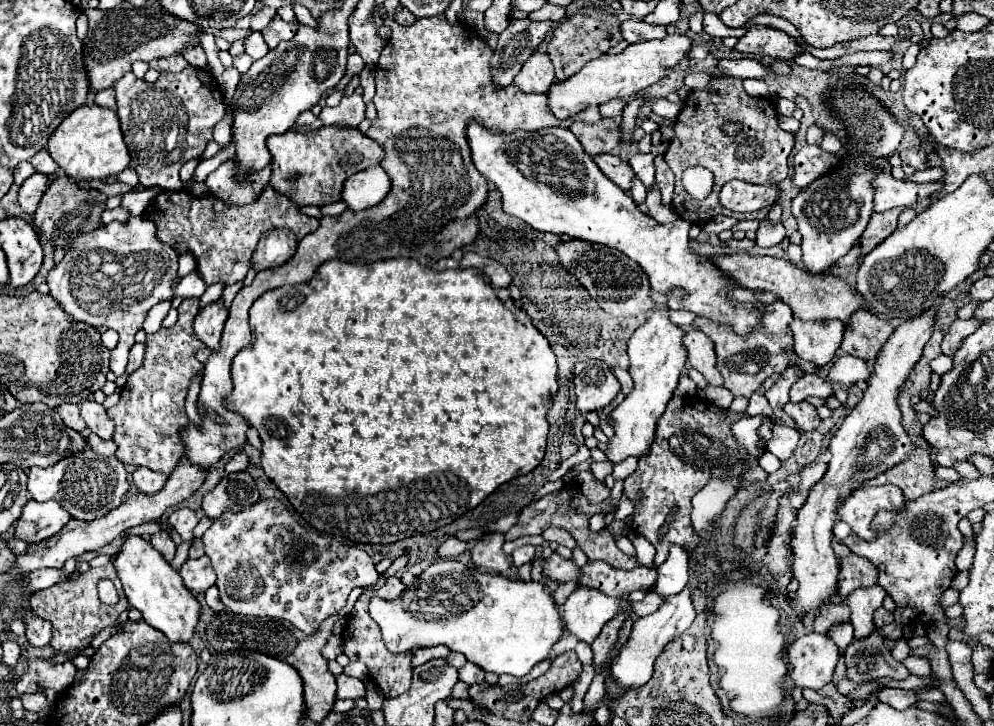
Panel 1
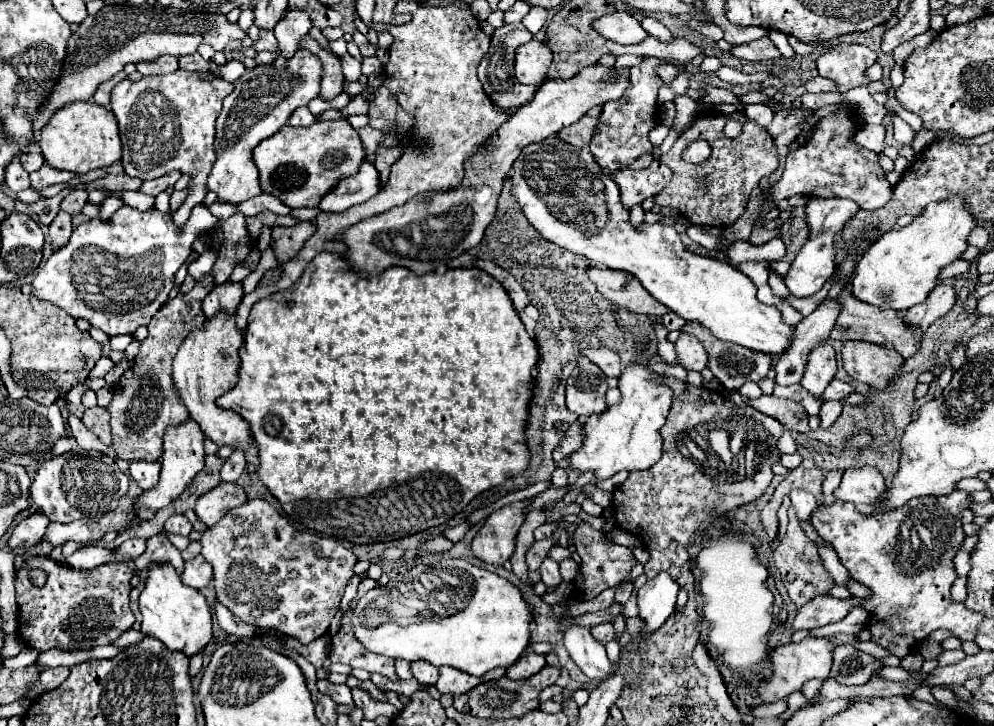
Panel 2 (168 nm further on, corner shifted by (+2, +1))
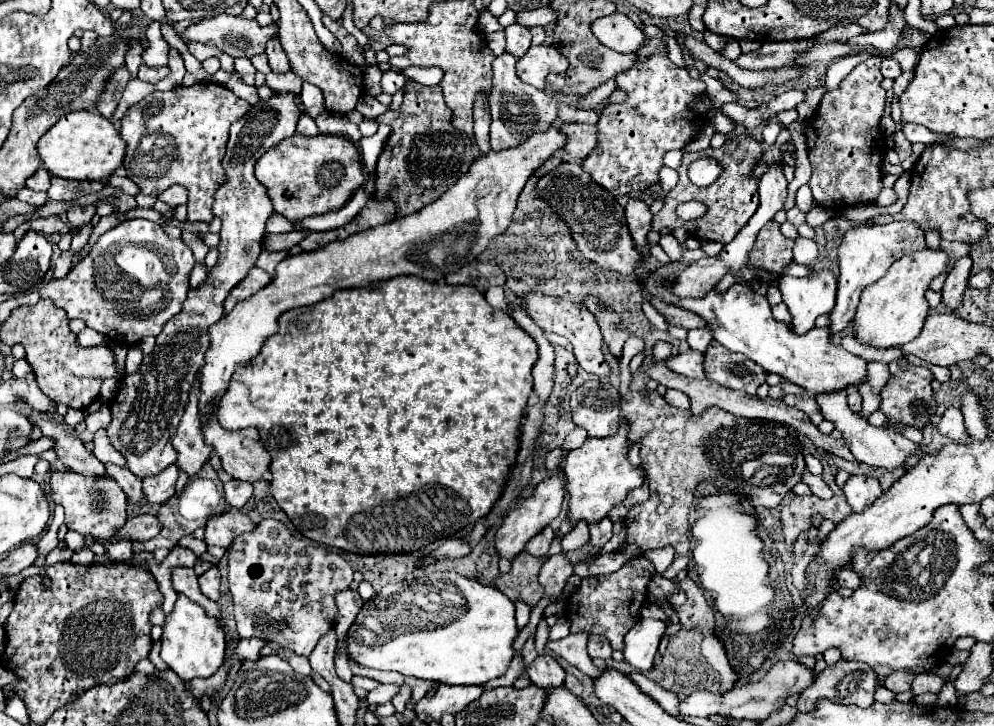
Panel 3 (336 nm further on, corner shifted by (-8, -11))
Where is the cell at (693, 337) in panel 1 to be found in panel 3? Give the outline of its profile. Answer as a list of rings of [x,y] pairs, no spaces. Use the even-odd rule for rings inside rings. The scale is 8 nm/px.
[[[686,351],[682,355],[674,355],[670,359],[666,359],[666,365],[668,369],[680,373],[680,375],[686,375],[686,377],[692,377],[692,379],[704,379],[704,355],[696,353],[696,351]]]

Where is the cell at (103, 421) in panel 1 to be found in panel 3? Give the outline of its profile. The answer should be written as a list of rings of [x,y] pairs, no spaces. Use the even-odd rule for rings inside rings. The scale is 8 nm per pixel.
[[[100,429],[94,433],[94,457],[102,463],[114,463],[118,467],[126,465],[126,459],[110,445],[110,439],[106,435],[106,429]]]

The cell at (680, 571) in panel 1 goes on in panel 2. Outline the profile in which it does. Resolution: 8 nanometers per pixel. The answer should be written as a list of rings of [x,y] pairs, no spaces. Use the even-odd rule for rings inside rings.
[[[658,573],[636,593],[640,607],[638,615],[646,621],[648,633],[656,631],[674,613],[678,589],[680,585],[676,579],[672,579],[668,573]]]

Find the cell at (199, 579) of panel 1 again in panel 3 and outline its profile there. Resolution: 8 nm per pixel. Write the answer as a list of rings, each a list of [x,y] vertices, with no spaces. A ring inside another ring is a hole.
[[[212,567],[204,575],[200,575],[198,579],[200,579],[200,591],[208,599],[218,601],[218,597],[220,597],[220,571],[216,567]]]

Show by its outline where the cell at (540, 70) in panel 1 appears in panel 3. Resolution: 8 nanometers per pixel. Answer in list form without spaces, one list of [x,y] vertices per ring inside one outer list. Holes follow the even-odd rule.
[[[532,45],[528,53],[516,61],[518,77],[536,89],[544,89],[546,75],[562,73],[566,69],[568,59],[552,45]]]

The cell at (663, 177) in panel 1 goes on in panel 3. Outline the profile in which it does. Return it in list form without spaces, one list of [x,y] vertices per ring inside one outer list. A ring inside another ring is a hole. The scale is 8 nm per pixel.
[[[630,199],[626,203],[626,223],[628,223],[630,235],[634,237],[636,247],[646,245],[646,235],[650,231],[650,219],[652,219],[652,213],[644,201]]]

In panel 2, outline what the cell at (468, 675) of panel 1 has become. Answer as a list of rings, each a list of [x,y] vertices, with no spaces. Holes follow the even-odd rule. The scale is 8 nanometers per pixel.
[[[440,667],[440,679],[436,681],[436,687],[440,693],[452,693],[452,695],[462,695],[470,689],[474,689],[476,685],[480,685],[482,679],[480,677],[472,677],[460,669],[452,669],[452,667]]]

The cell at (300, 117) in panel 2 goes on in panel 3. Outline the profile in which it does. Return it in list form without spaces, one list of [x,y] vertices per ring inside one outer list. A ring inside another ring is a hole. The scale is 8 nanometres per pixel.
[[[302,115],[298,119],[298,125],[296,125],[296,133],[298,135],[308,135],[308,137],[314,137],[318,135],[318,127],[314,123],[314,119],[310,115]]]

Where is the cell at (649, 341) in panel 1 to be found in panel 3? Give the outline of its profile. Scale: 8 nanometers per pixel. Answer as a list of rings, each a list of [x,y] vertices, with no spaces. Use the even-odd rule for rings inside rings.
[[[620,423],[620,429],[612,437],[604,439],[586,439],[582,447],[568,451],[564,459],[564,473],[566,473],[566,493],[570,497],[568,501],[568,513],[572,525],[586,521],[596,523],[604,519],[618,503],[626,499],[626,493],[642,485],[642,471],[640,467],[632,467],[628,463],[628,425]]]

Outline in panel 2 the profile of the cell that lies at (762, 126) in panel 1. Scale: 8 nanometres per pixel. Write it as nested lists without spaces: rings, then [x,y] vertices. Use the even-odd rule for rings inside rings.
[[[714,111],[714,113],[704,113],[704,115],[696,117],[692,127],[676,139],[672,149],[668,153],[664,153],[660,157],[660,161],[666,163],[674,175],[672,175],[672,181],[668,183],[668,187],[664,187],[664,191],[658,193],[656,203],[660,207],[678,209],[680,213],[686,215],[686,221],[692,225],[722,229],[726,225],[732,225],[732,221],[736,221],[736,217],[740,217],[740,213],[744,213],[744,205],[746,205],[752,189],[756,185],[760,185],[760,179],[770,177],[770,171],[774,173],[778,169],[778,149],[774,145],[774,137],[764,127],[760,127],[756,123],[748,123],[744,113],[736,111],[732,115],[720,115],[718,111]],[[728,119],[740,119],[744,123],[744,133],[736,141],[728,141],[722,137],[722,127]],[[698,139],[706,139],[710,143],[712,155],[700,165],[686,163],[682,159],[682,153],[692,141],[698,141]],[[702,175],[708,177],[706,191],[700,191],[696,187],[696,179]]]

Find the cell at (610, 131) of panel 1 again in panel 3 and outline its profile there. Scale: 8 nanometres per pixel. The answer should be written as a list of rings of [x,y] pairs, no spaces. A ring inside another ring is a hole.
[[[562,123],[562,133],[566,133],[566,145],[558,149],[558,153],[552,153],[558,161],[568,163],[582,163],[588,153],[596,147],[596,127],[588,123]]]

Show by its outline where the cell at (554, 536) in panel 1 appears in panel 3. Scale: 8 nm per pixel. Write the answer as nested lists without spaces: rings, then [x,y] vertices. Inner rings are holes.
[[[546,527],[546,529],[542,529],[534,539],[530,539],[530,543],[526,545],[526,551],[528,551],[530,555],[534,555],[534,557],[542,557],[542,555],[548,551],[552,539],[554,539],[552,527]]]

